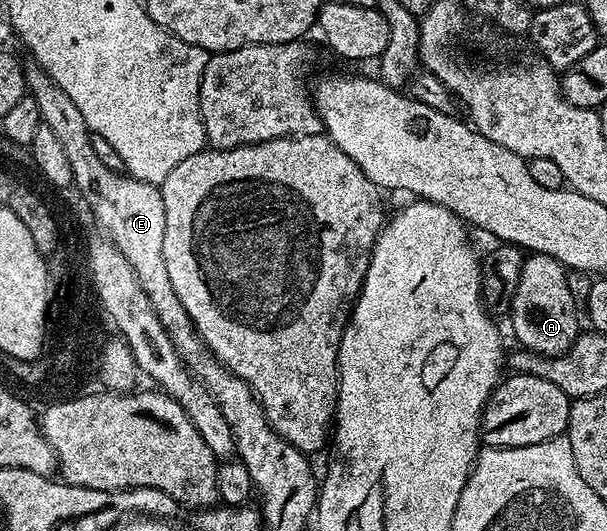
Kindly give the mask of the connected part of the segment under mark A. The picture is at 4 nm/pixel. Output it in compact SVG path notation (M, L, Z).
M534 252L525 255L510 307L512 332L521 349L549 357L566 354L570 346L574 346L582 331L582 316L576 313L576 296L568 285L567 275L564 265L546 254Z

